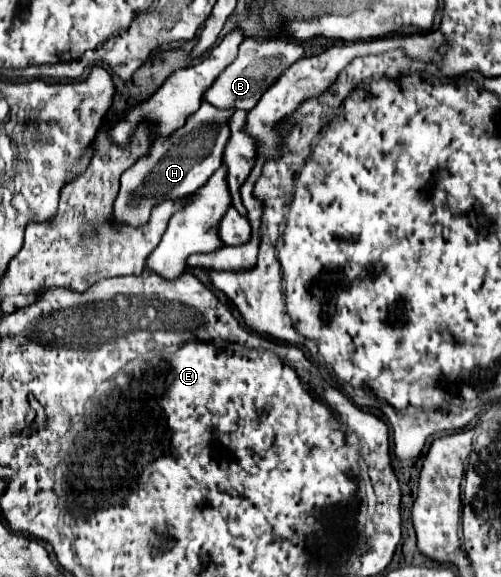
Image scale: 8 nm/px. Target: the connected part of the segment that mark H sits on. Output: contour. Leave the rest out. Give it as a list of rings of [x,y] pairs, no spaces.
[[[202,101],[200,109],[186,119],[186,125],[174,131],[170,139],[158,139],[150,153],[122,175],[122,213],[114,215],[114,223],[130,223],[140,227],[148,221],[154,205],[164,199],[182,199],[202,187],[210,175],[222,165],[222,151],[230,139],[230,117],[236,109],[218,109]]]

